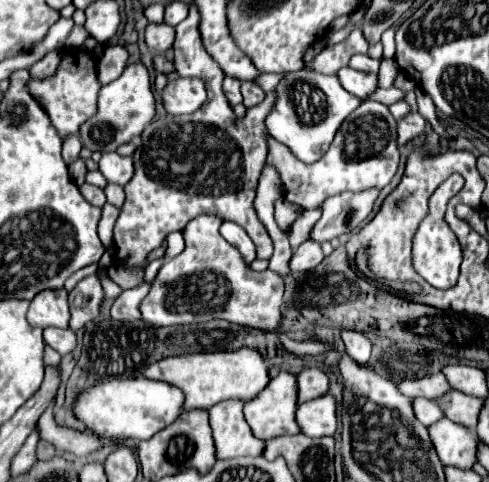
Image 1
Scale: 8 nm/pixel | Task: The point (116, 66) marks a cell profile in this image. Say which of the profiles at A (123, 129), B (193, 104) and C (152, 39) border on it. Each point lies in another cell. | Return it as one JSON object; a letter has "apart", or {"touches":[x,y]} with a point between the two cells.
{"A":{"touches":[115,79]},"B":"apart","C":"apart"}

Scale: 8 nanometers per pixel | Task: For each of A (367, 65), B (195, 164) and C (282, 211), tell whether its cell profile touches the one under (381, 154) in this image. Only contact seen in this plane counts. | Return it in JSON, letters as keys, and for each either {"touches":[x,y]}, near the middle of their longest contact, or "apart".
{"A":"apart","B":{"touches":[268,149]},"C":{"touches":[293,202]}}

